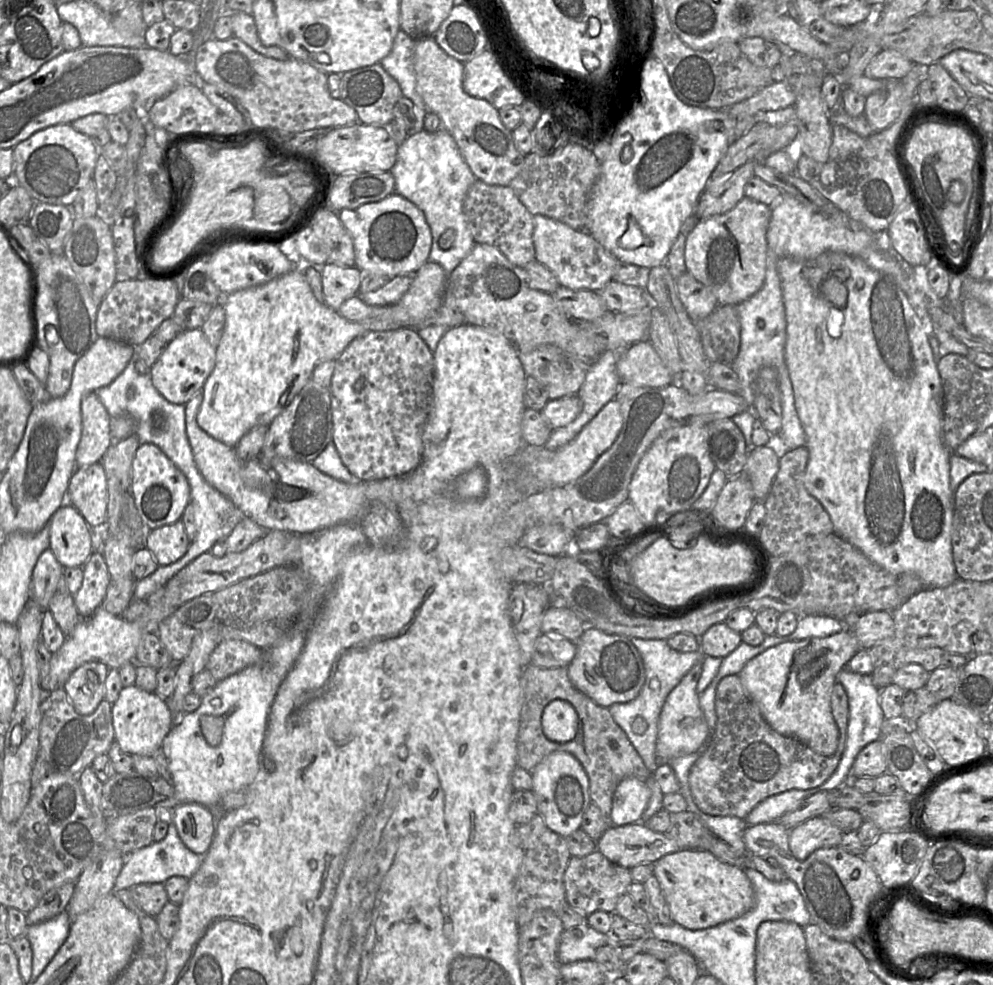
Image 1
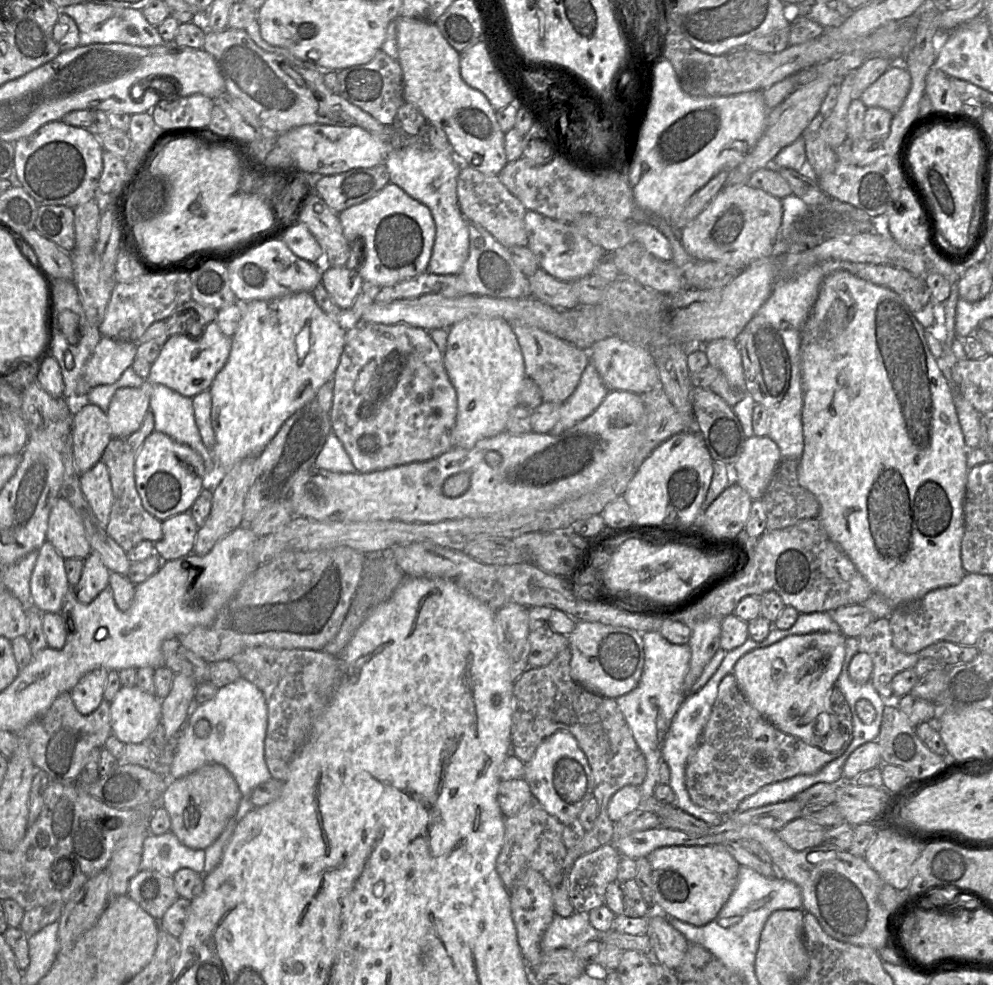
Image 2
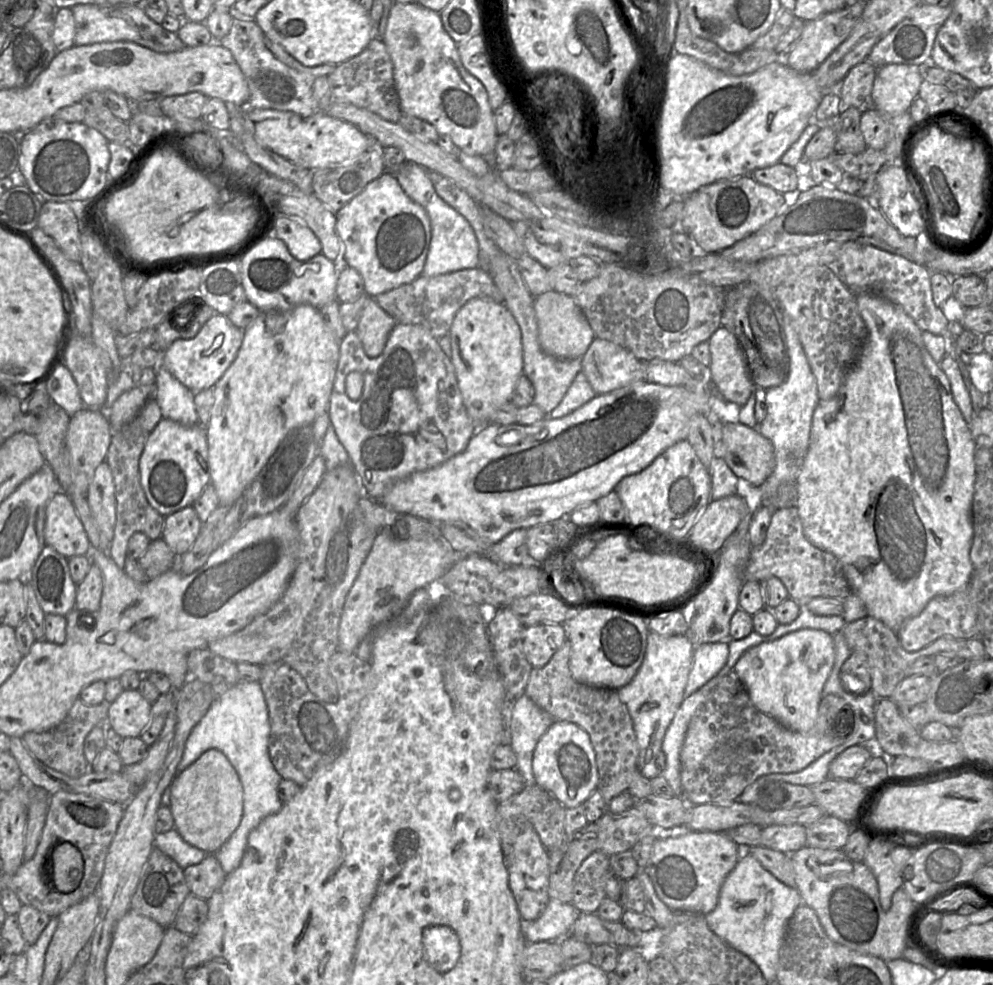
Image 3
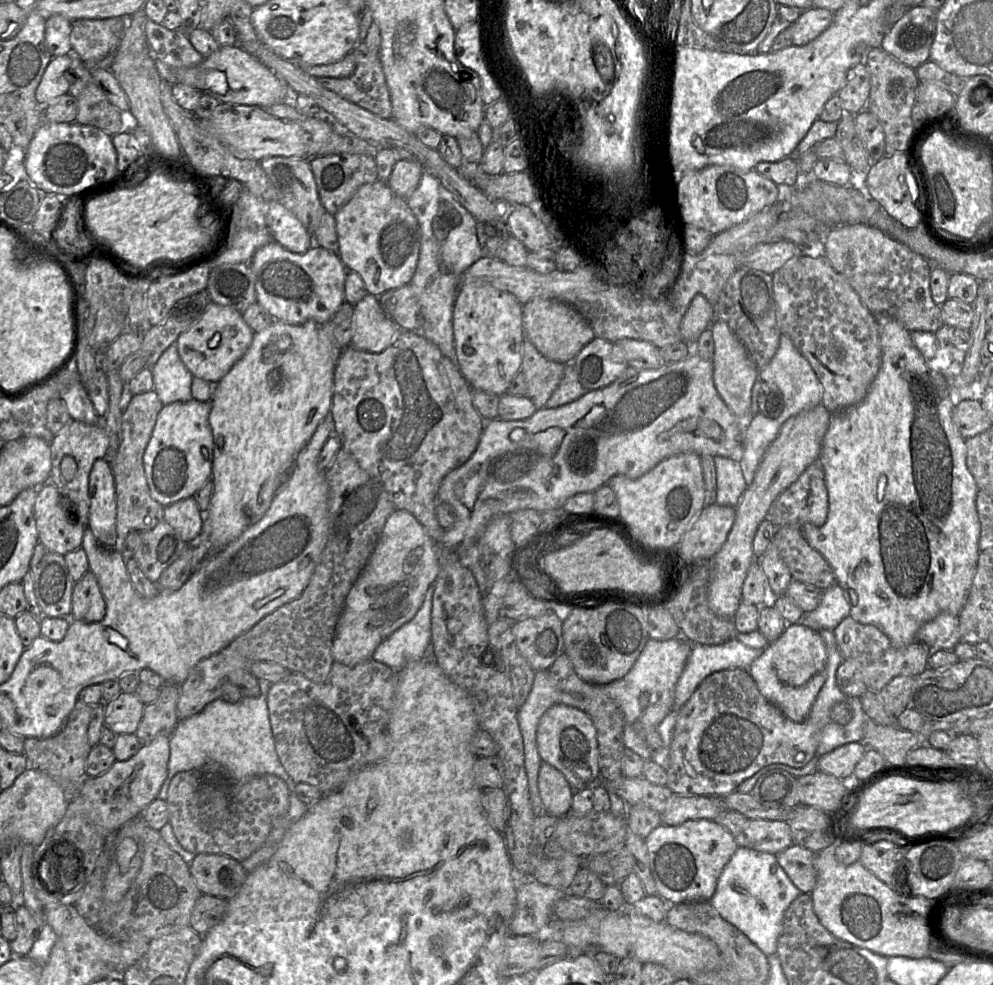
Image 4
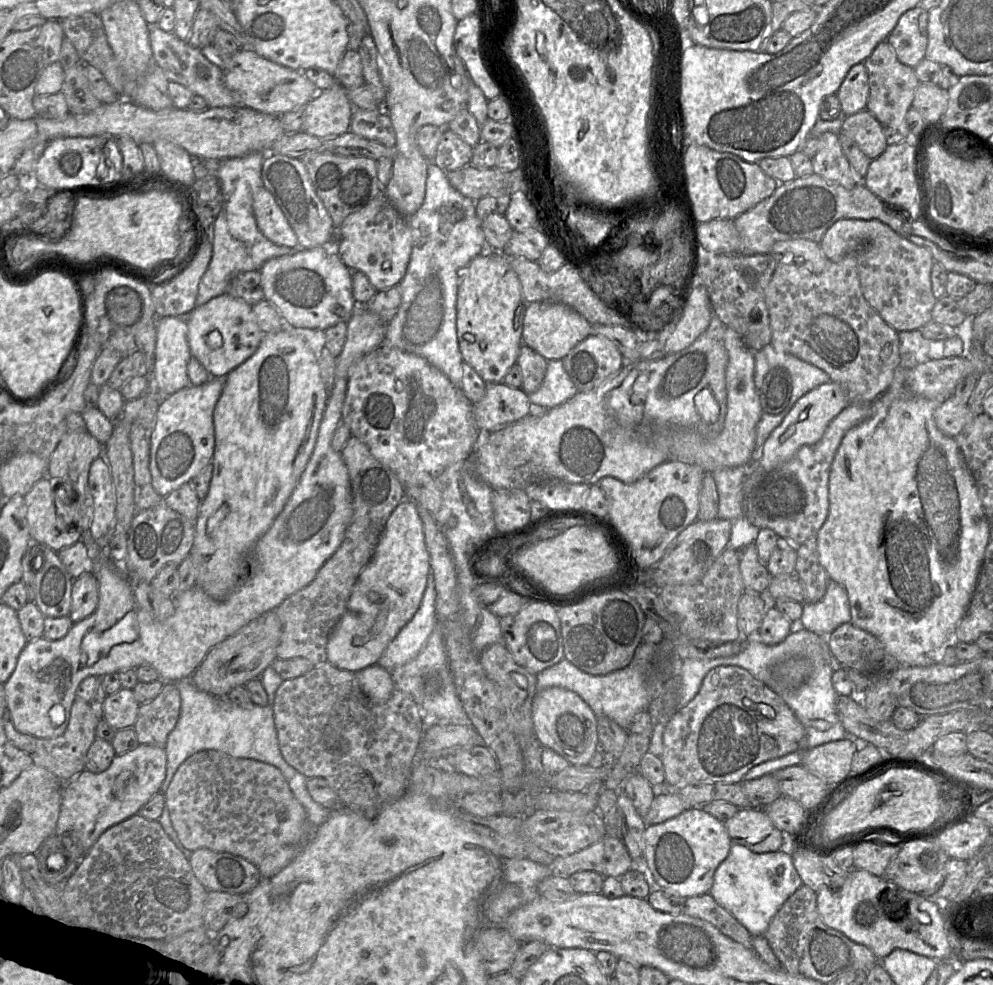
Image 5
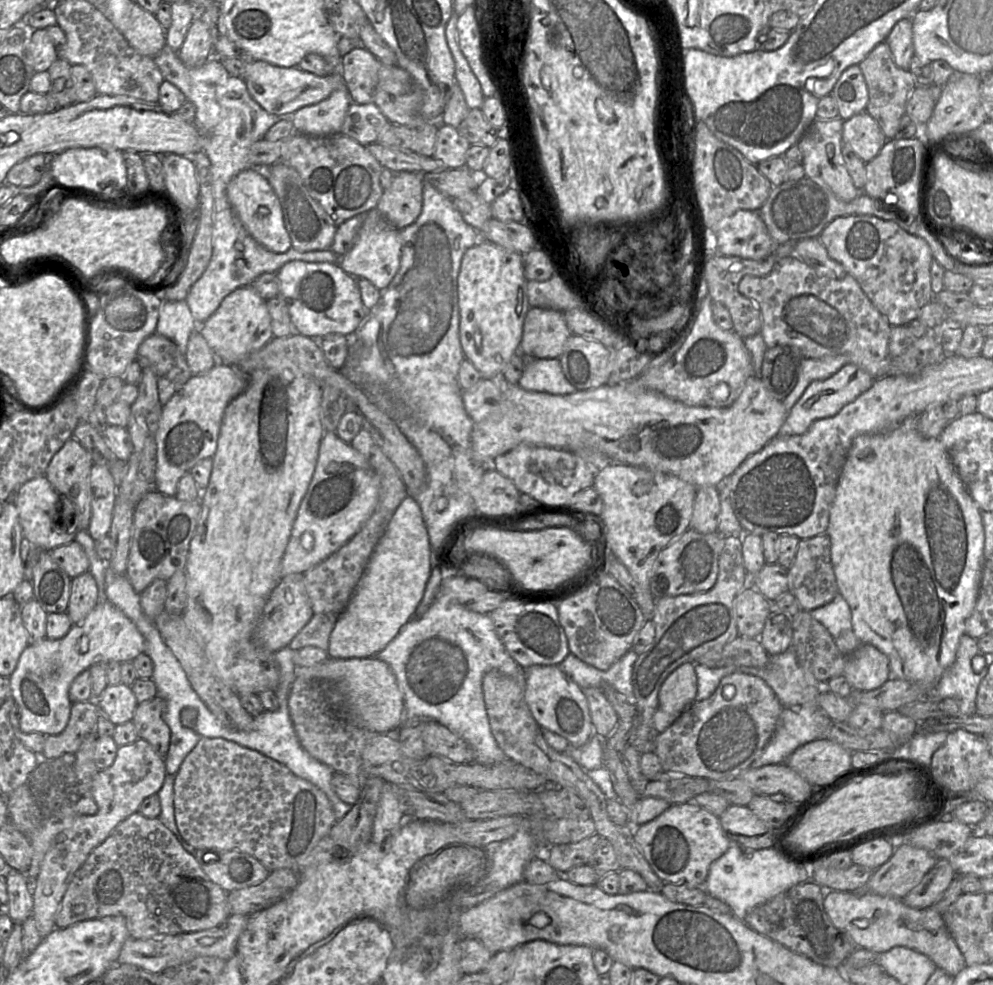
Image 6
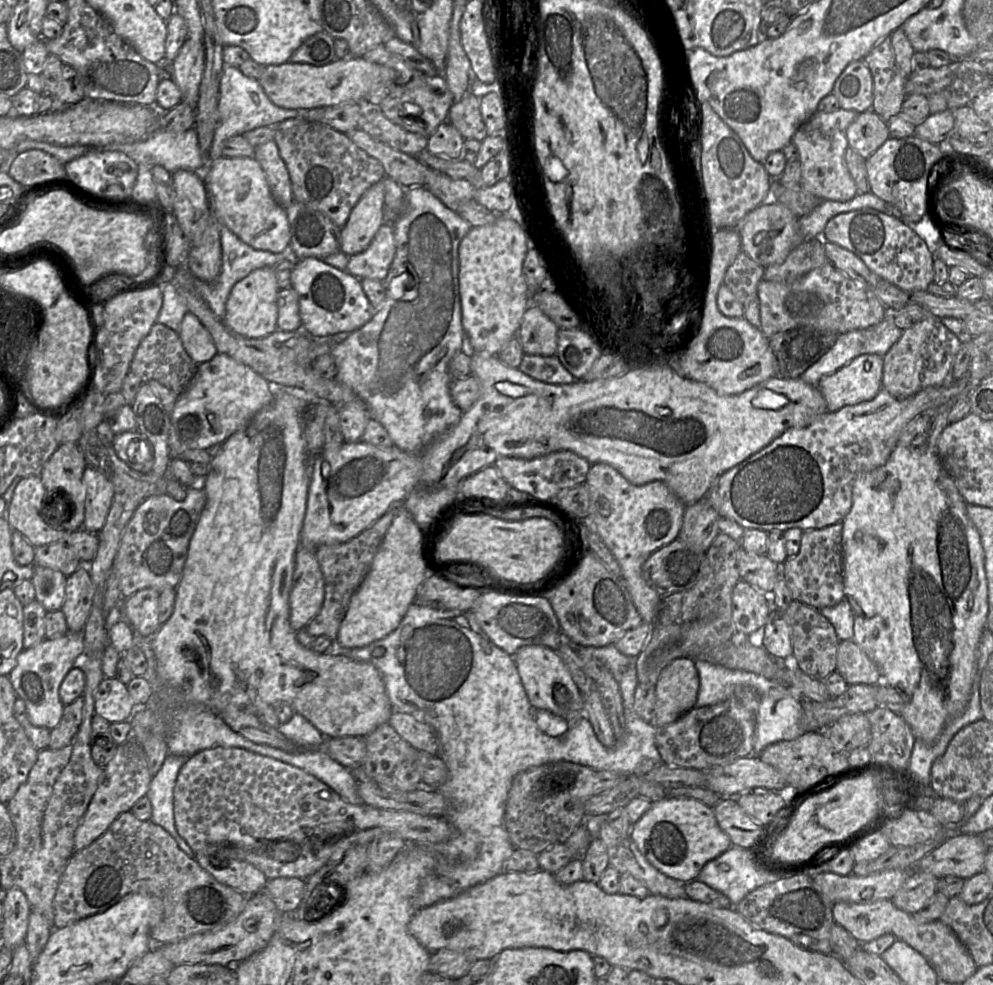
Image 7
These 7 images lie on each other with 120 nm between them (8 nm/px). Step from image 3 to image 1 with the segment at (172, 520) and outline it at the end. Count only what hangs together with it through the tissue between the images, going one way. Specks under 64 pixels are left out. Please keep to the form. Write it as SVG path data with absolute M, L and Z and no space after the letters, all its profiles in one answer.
M182 520L149 531L144 547L146 547L153 555L153 558L159 566L166 566L177 562L187 551L189 544Z

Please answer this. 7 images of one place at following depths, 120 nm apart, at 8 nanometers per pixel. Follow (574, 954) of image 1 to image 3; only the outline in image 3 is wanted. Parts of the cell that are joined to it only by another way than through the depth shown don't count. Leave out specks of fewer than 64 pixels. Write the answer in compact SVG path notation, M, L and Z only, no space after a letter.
M550 898L541 916L533 921L522 920L521 931L527 943L559 941L570 934L581 912L573 903Z

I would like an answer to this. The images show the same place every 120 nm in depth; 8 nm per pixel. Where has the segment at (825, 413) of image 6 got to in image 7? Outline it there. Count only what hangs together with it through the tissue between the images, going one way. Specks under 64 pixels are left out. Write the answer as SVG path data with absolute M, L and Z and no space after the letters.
M863 354L836 372L822 378L817 387L822 393L827 412L866 401L882 389L883 356Z

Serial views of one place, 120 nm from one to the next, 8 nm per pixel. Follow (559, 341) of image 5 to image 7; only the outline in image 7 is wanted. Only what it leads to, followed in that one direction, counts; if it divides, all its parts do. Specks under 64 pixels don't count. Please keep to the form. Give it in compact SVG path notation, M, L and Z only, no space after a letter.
M530 305L518 331L524 354L556 355L558 332L559 327L539 307Z

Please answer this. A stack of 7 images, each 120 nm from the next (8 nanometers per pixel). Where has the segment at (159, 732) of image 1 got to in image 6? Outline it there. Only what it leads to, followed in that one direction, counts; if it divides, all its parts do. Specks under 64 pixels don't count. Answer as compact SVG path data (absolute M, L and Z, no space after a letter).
M120 683L108 685L98 698L94 698L101 712L114 725L132 721L139 702L132 687Z

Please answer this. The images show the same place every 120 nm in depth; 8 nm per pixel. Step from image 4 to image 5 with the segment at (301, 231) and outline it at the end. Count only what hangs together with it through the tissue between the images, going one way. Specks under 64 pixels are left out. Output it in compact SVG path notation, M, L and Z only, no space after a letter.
M259 187L253 196L253 212L260 231L275 244L296 247L297 235L271 192Z

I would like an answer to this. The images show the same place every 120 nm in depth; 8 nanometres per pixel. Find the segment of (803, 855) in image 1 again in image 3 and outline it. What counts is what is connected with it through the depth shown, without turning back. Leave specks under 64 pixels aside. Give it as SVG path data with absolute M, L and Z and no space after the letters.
M771 825L761 829L761 846L791 854L806 846L806 826Z

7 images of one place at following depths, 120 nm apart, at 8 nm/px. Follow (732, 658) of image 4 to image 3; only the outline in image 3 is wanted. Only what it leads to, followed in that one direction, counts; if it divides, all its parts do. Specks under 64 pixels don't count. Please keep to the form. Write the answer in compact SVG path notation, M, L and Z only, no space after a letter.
M729 639L694 647L692 667L685 687L685 698L699 690L725 666L729 655Z

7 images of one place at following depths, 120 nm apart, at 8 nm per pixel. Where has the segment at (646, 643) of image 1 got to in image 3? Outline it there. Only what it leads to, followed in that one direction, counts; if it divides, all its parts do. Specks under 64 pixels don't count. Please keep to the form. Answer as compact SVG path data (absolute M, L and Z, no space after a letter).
M649 631L644 659L631 682L616 690L631 716L638 744L638 769L647 779L661 775L656 758L665 733L685 699L694 646L686 635L659 635Z

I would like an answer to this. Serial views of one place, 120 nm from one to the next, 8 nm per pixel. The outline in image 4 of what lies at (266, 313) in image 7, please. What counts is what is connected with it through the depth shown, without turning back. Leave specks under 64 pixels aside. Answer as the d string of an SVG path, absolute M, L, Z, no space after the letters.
M210 300L192 317L193 324L175 341L179 356L193 376L208 382L219 382L245 355L255 333L244 321L240 311Z

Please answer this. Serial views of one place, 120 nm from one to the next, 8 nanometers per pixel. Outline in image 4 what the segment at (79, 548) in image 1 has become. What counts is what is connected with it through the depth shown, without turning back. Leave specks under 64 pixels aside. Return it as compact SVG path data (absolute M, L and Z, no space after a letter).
M52 483L37 489L34 517L38 539L50 551L65 556L82 547L85 524L77 517L67 517L63 495Z

